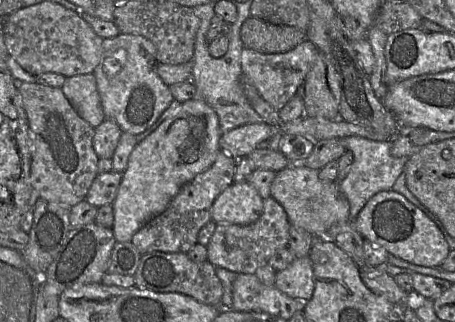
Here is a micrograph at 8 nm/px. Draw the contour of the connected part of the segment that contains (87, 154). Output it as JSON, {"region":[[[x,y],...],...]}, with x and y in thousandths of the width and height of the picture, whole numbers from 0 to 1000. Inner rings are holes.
{"region":[[[51,255],[40,283],[73,425],[66,525],[70,584],[88,615],[152,646],[189,624],[193,590],[215,543],[218,488],[204,460],[207,398],[167,348],[134,273]]]}

